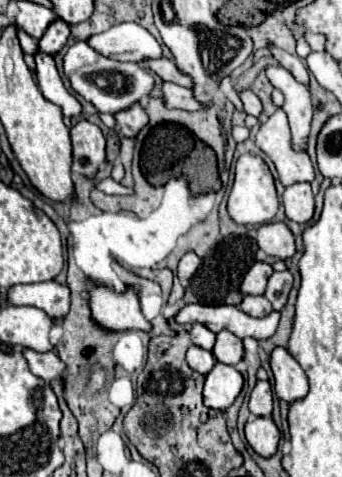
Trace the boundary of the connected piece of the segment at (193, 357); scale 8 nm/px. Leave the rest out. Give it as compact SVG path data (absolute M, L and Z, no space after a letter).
M191 346L187 350L187 364L199 374L209 374L211 368L215 366L215 356L209 350L203 350L199 346Z

